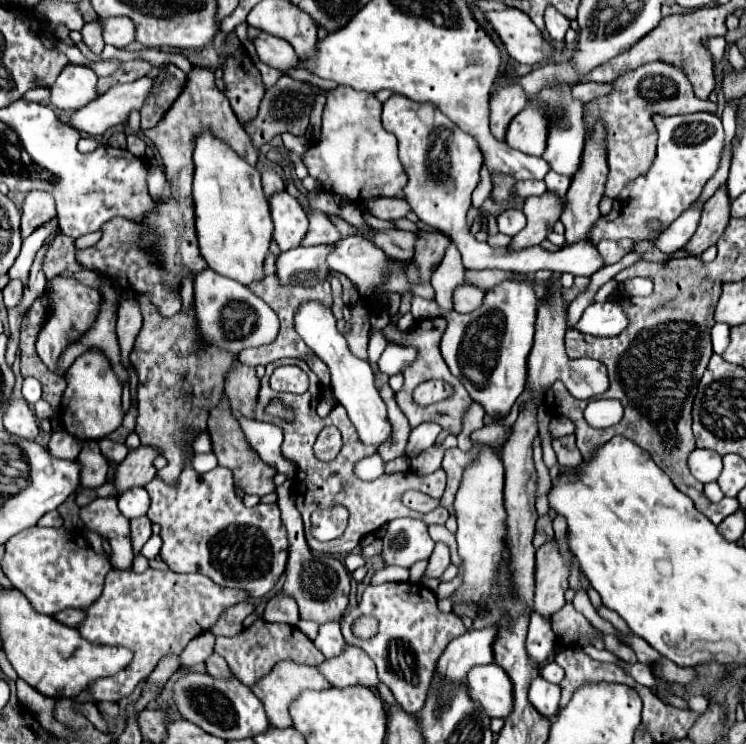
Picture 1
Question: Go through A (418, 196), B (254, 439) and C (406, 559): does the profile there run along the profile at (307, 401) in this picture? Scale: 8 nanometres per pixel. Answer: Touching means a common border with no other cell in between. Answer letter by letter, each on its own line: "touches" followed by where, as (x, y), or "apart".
A: apart
B: touches (289, 462)
C: touches (410, 517)

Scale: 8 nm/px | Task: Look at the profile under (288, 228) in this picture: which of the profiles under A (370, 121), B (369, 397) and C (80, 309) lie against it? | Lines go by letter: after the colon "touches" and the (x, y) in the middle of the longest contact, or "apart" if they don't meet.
A: apart
B: apart
C: apart

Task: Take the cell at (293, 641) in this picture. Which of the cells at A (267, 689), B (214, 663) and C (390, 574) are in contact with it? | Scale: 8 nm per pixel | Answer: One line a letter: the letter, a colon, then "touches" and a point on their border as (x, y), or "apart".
A: touches (281, 661)
B: touches (226, 663)
C: apart

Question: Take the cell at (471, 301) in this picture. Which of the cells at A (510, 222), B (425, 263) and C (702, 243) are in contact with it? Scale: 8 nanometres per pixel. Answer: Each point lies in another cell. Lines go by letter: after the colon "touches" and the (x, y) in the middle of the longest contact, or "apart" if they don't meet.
A: apart
B: apart
C: apart

